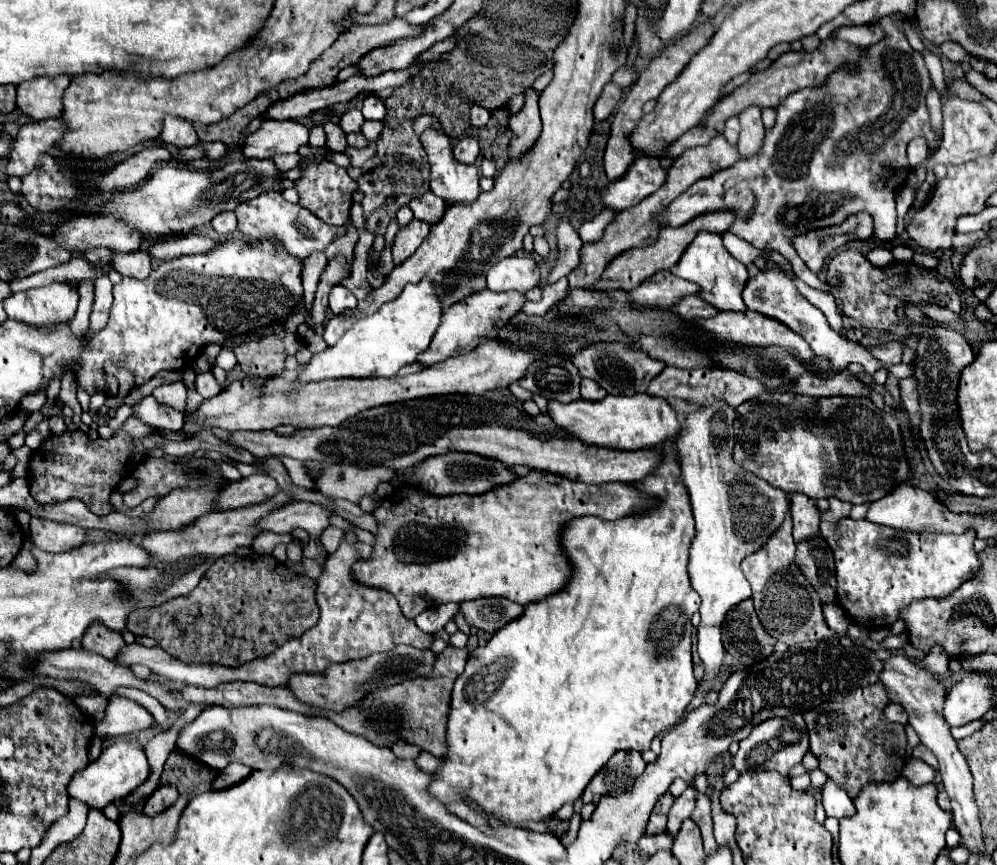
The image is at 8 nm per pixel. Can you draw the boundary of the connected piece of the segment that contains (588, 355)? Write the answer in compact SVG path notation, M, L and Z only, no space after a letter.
M592 344L572 356L572 364L580 370L582 378L596 380L608 394L638 394L646 392L648 380L664 370L664 362L650 360L644 352L622 350L624 344Z

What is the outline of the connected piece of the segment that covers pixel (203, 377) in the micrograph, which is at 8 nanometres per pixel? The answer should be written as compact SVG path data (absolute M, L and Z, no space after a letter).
M202 372L196 376L196 390L202 394L202 398L212 398L220 392L220 386L214 380L212 372Z

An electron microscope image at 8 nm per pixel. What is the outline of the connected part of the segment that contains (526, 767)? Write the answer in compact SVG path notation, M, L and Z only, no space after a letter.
M664 442L664 460L660 468L656 468L646 480L638 482L636 488L644 494L656 496L662 500L660 508L648 510L644 514L620 518L616 522L606 522L594 516L584 516L578 520L570 520L568 528L564 528L564 552L576 564L574 576L568 582L568 586L554 596L548 596L542 602L528 604L524 614L518 620L512 620L502 630L498 630L492 640L482 648L470 652L466 670L462 676L458 676L454 690L452 690L452 704L450 704L450 716L448 716L448 732L446 732L446 744L448 754L442 758L440 768L434 772L432 784L428 788L430 796L440 800L452 814L460 816L462 820L468 820L474 828L480 828L484 834L492 834L492 826L486 816L492 816L504 824L510 826L522 826L526 822L544 822L554 812L558 812L564 804L576 802L592 776L614 756L618 750L650 750L650 742L656 734L662 730L668 730L670 726L678 724L680 718L686 714L686 706L696 694L698 682L692 672L692 624L690 618L700 606L700 596L690 588L688 580L688 550L694 540L694 520L690 510L688 492L680 480L680 466L676 460L676 450L672 442Z

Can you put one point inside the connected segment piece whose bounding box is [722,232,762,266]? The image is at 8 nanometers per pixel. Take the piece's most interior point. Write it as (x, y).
(741, 250)

